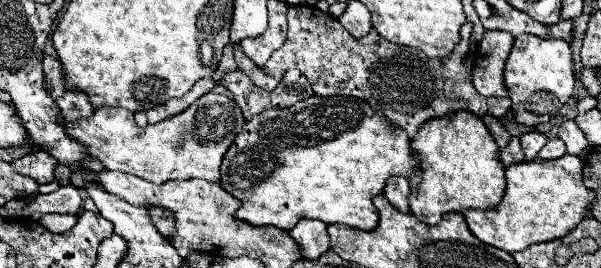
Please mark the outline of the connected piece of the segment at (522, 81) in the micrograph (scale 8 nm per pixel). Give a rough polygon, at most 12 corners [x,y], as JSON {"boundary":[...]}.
{"boundary":[[519,35],[505,65],[515,121],[549,123],[577,81],[565,39]]}

